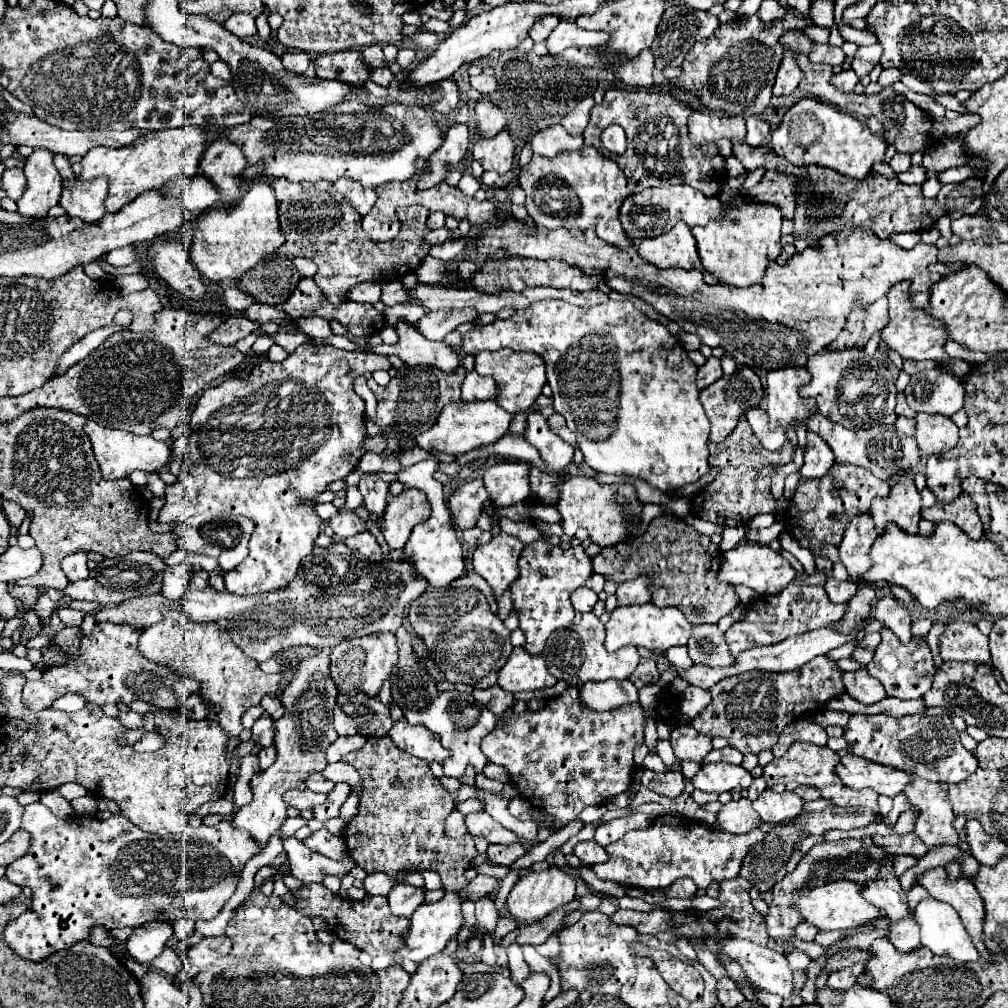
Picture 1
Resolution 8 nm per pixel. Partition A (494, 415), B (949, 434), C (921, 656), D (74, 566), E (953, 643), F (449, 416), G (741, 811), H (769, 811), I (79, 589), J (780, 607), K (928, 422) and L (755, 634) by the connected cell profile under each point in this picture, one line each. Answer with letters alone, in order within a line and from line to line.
A F
B K
C
D
E
G
H
I
J L

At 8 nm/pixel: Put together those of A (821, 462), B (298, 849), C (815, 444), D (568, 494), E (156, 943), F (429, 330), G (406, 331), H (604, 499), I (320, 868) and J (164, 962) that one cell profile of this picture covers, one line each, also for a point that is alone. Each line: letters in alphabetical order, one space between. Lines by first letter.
A C
B I
D H
E
F
G
J

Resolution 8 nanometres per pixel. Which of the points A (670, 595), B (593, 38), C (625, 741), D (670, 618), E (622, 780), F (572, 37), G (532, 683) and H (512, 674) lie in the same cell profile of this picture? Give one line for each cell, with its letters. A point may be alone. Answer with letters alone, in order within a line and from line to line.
A
B F
C E
D
G H

